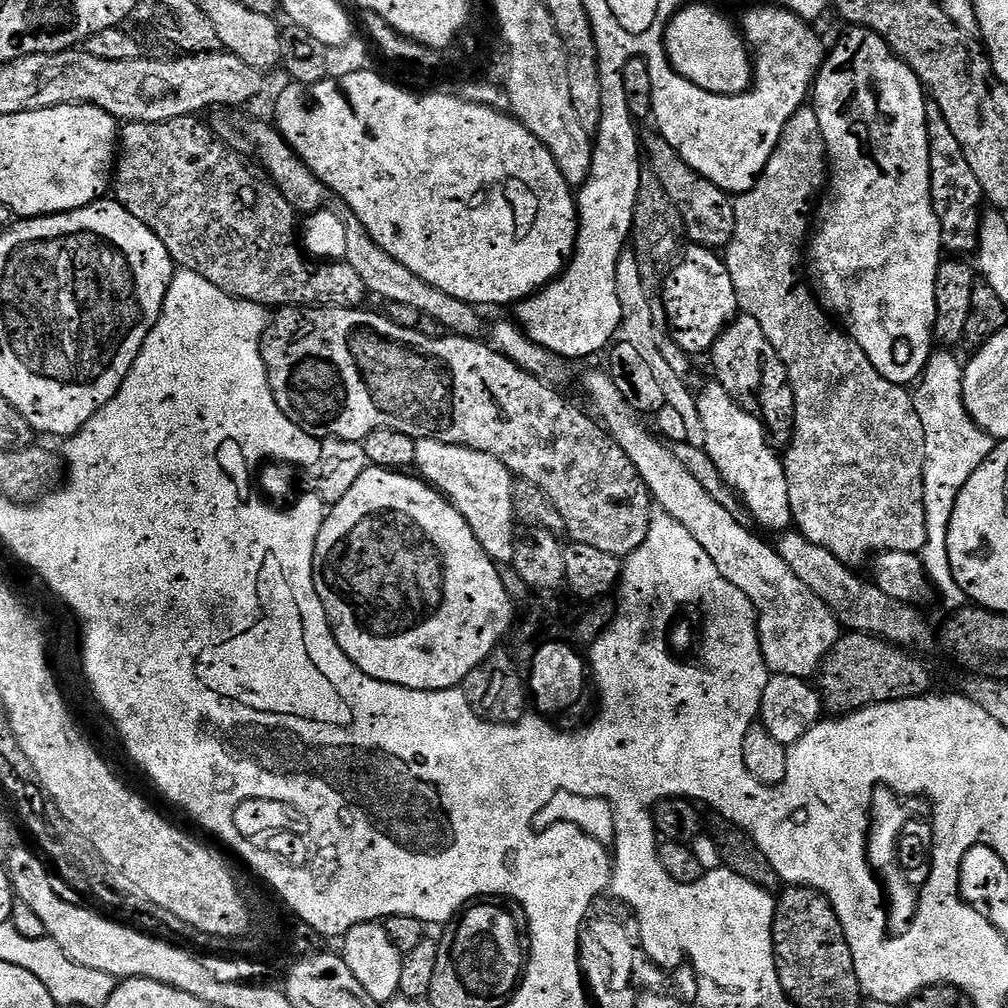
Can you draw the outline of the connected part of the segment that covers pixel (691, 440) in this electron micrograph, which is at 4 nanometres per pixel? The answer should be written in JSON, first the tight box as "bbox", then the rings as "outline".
{"bbox":[618,250,706,448],"outline":[[[626,250],[622,258],[618,258],[618,303],[622,306],[619,335],[623,343],[634,346],[634,350],[638,350],[638,354],[642,354],[642,358],[646,358],[646,362],[654,370],[654,375],[662,386],[662,394],[666,394],[666,404],[674,406],[675,412],[682,417],[686,425],[687,444],[703,448],[706,442],[706,430],[702,426],[702,414],[698,414],[696,409],[697,393],[688,389],[689,381],[685,377],[674,374],[674,369],[668,365],[666,358],[662,358],[662,353],[658,350],[658,342],[654,342],[654,317],[650,315],[650,298],[642,282],[644,271],[635,251]]]}

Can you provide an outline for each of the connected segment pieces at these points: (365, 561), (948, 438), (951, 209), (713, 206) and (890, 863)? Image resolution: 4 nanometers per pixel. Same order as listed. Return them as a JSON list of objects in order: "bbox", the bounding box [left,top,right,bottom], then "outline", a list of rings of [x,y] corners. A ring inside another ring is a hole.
[{"bbox":[314,468,514,692],"outline":[[[369,468],[364,471],[362,478],[350,486],[346,498],[327,509],[322,530],[318,534],[318,542],[314,546],[314,586],[318,590],[318,598],[322,598],[322,606],[328,615],[336,644],[344,651],[344,659],[349,660],[365,676],[374,678],[378,684],[393,684],[410,690],[437,692],[447,688],[463,685],[464,679],[484,661],[487,656],[497,651],[500,639],[509,635],[514,624],[512,612],[514,605],[506,594],[506,586],[502,586],[500,568],[495,560],[490,559],[486,550],[474,538],[474,530],[462,518],[462,514],[449,502],[447,496],[437,492],[431,484],[415,475],[403,471],[392,472],[389,468]]]},{"bbox":[914,350,994,609],"outline":[[[936,350],[928,357],[924,375],[914,388],[916,409],[926,430],[926,462],[924,463],[924,505],[926,506],[926,530],[928,540],[922,549],[924,569],[938,596],[949,604],[949,609],[965,607],[966,597],[952,573],[948,557],[948,527],[954,510],[954,502],[966,486],[970,474],[982,466],[982,462],[994,447],[992,437],[986,435],[972,421],[964,405],[964,364],[951,356],[951,351]]]},{"bbox":[926,103,985,254],"outline":[[[926,103],[926,122],[930,150],[930,198],[940,227],[940,247],[948,254],[975,253],[980,247],[980,204],[985,203],[984,191],[974,170],[970,170],[970,162],[966,162],[962,146],[954,134],[950,134],[950,126],[946,126],[942,110],[938,110],[934,103]]]},{"bbox":[642,131,736,250],"outline":[[[659,131],[643,133],[642,152],[646,157],[646,168],[662,182],[662,190],[670,194],[670,202],[678,210],[678,214],[684,220],[684,231],[687,239],[693,245],[713,250],[727,249],[728,243],[734,238],[734,226],[736,225],[736,215],[734,214],[734,200],[729,193],[723,192],[714,182],[702,178],[698,170],[694,170],[687,162],[680,157],[678,150],[662,138]]]},{"bbox":[870,794,927,930],"outline":[[[881,794],[870,797],[870,814],[872,814],[872,858],[874,870],[892,870],[890,888],[892,888],[892,924],[896,930],[902,930],[912,916],[912,912],[924,912],[927,894],[924,892],[926,882],[912,882],[910,870],[904,868],[902,860],[902,829],[913,828],[920,823],[919,812],[910,802],[910,796],[903,794]]]}]

